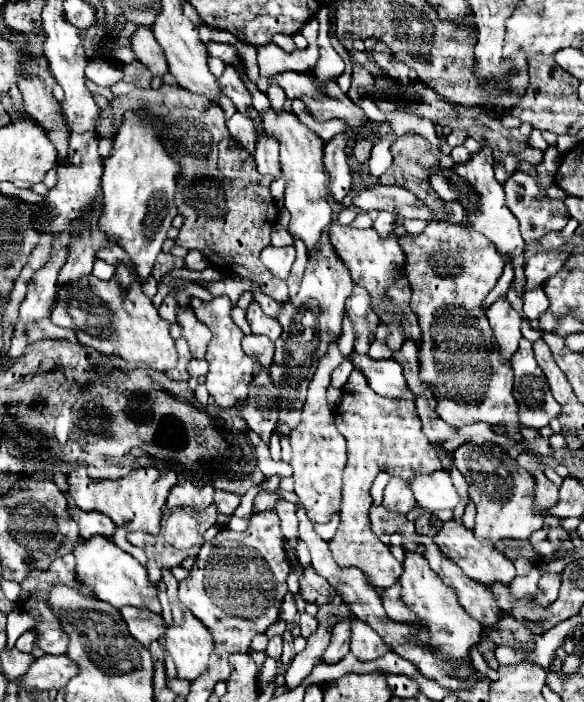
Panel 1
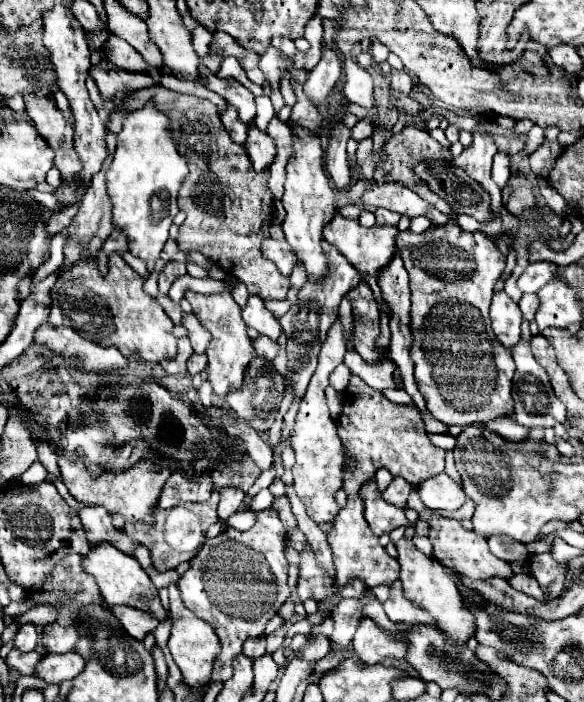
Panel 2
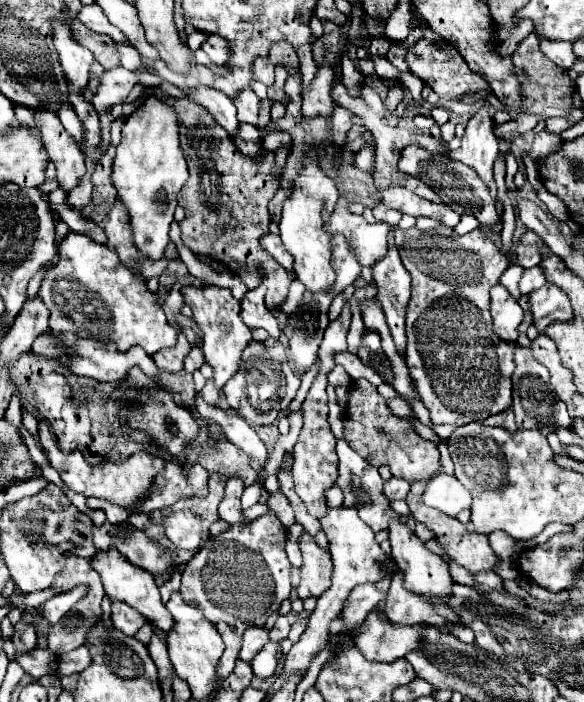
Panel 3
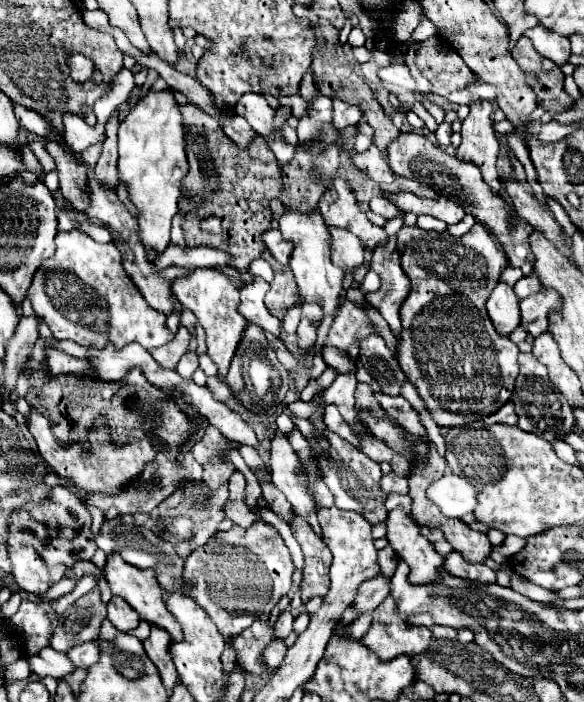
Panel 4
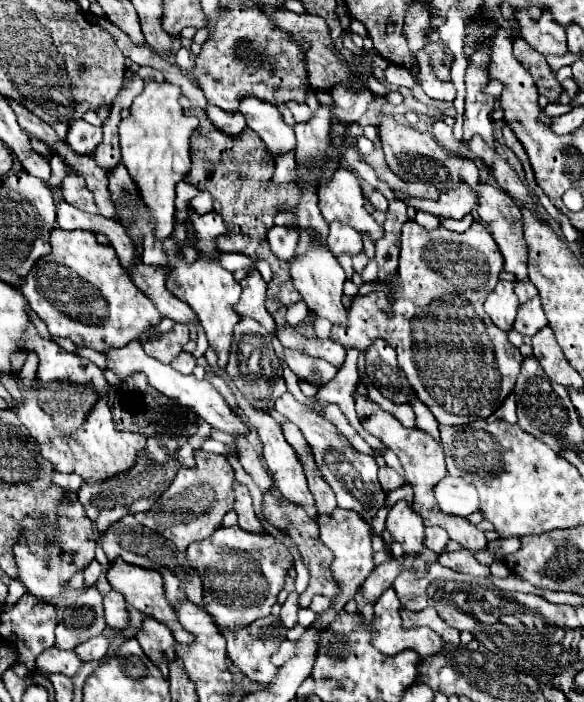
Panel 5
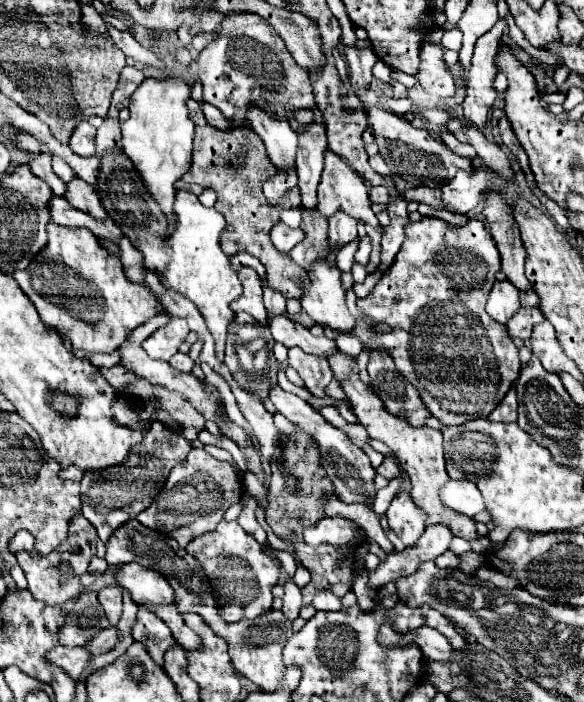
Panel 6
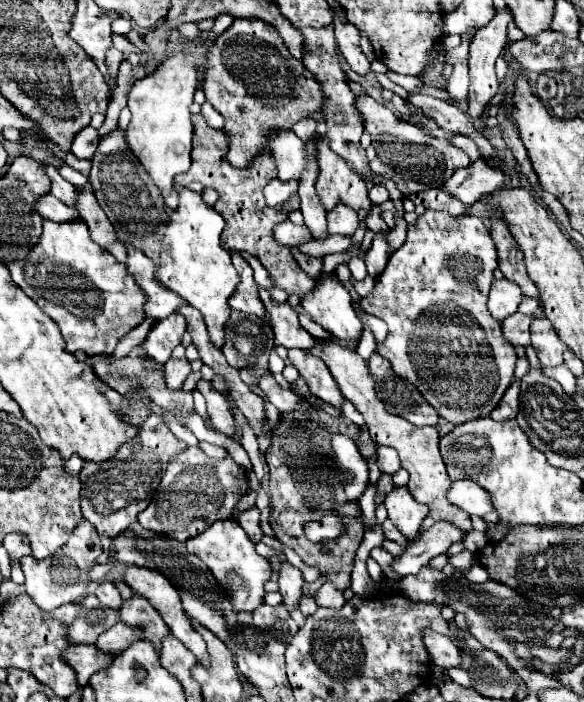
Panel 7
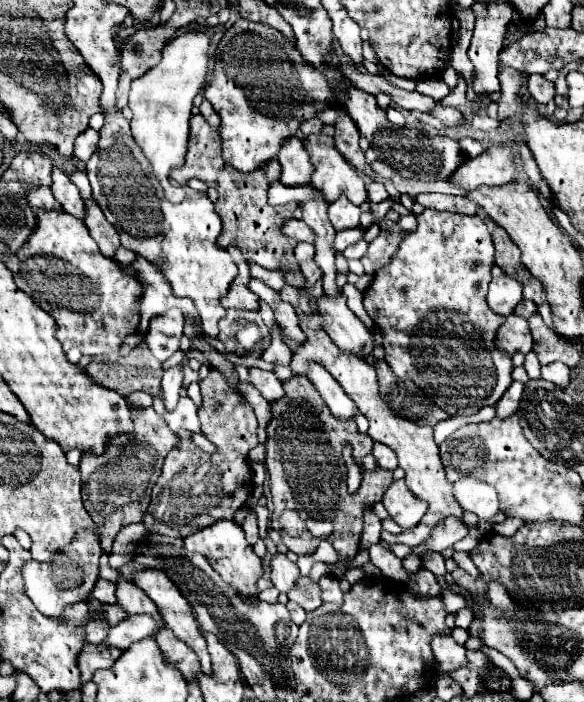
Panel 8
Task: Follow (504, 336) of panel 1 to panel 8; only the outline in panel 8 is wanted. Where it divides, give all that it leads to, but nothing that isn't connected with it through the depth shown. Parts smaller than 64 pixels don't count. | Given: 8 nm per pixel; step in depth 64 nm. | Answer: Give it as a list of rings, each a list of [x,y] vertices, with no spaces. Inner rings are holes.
[[[502,274],[498,278],[492,278],[490,286],[488,286],[488,294],[486,294],[486,302],[488,306],[502,316],[510,316],[514,306],[522,300],[522,286],[520,282],[510,276],[510,274]]]

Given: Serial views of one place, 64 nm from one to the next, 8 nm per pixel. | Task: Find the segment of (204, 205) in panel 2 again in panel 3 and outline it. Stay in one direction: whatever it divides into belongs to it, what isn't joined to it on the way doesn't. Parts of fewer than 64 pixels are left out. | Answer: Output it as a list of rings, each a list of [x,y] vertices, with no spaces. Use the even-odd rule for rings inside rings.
[[[148,90],[148,94],[160,96],[164,102],[172,104],[180,120],[180,148],[190,170],[190,178],[178,196],[178,204],[186,208],[186,218],[180,222],[182,242],[194,254],[216,256],[218,262],[240,276],[248,288],[266,284],[266,306],[270,310],[278,308],[288,296],[288,288],[294,282],[294,272],[280,268],[280,264],[276,264],[276,260],[272,260],[272,256],[268,256],[260,244],[260,238],[268,234],[270,224],[268,202],[280,186],[278,178],[272,174],[274,154],[262,152],[262,160],[254,160],[234,146],[228,132],[210,118],[204,106],[194,104],[188,98],[170,98],[160,90]],[[258,266],[266,268],[266,276],[258,274]]]

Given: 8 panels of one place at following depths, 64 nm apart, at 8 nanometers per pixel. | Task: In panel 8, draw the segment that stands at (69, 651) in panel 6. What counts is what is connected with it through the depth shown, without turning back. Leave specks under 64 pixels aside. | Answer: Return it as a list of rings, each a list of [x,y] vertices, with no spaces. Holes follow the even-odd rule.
[[[86,644],[84,652],[80,652],[80,672],[82,672],[82,682],[92,680],[94,672],[100,668],[110,668],[118,658],[122,650],[106,644]]]

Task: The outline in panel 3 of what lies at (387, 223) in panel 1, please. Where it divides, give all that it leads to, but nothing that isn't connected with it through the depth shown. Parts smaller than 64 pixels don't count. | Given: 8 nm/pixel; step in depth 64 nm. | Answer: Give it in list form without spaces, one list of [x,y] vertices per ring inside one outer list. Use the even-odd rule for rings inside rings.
[[[376,202],[376,204],[374,204],[372,212],[374,212],[374,218],[376,218],[378,222],[388,222],[390,226],[396,226],[396,224],[400,222],[400,218],[402,218],[402,214],[400,214],[400,212],[390,210],[388,206],[384,206],[384,204],[380,204],[380,202]]]

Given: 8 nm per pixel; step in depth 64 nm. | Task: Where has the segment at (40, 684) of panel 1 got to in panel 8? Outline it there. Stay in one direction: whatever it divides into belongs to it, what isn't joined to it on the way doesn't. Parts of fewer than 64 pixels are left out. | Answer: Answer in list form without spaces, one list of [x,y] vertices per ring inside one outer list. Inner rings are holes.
[[[138,614],[138,616],[130,616],[126,620],[122,620],[120,624],[116,624],[110,632],[108,632],[108,640],[104,640],[104,644],[108,646],[116,646],[126,650],[130,644],[154,636],[154,628],[156,628],[156,620],[150,614]]]

